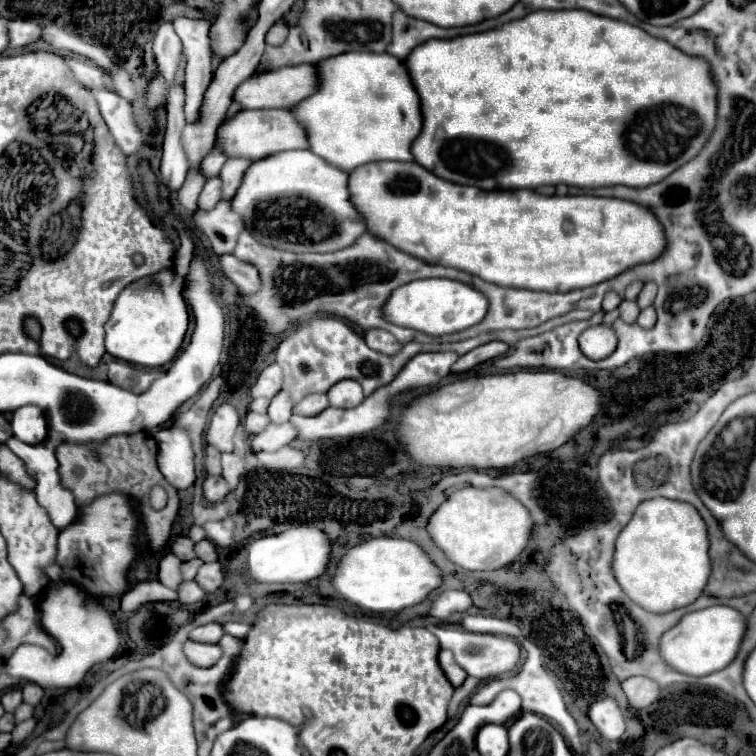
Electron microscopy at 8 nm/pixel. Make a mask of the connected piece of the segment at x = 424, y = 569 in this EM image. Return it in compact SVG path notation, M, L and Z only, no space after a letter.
M382 536L348 550L332 584L348 602L366 612L400 612L424 602L442 584L442 572L416 542Z

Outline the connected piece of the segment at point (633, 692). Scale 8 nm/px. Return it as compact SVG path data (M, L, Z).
M632 676L628 680L622 682L622 688L628 696L628 702L632 708L646 708L650 706L652 702L658 700L658 694L660 694L660 686L646 678L646 676Z

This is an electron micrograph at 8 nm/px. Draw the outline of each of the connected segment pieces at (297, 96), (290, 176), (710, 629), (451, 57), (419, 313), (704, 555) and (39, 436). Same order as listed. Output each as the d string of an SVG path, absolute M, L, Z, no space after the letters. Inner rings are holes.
M300 64L292 68L268 70L258 76L250 76L244 84L240 84L234 92L234 100L248 108L294 108L298 102L306 100L318 90L318 66L316 64Z
M310 150L278 152L276 156L254 162L252 168L248 168L248 176L244 176L244 184L232 198L232 208L236 208L236 212L244 216L246 230L252 232L252 236L260 240L260 244L288 252L336 252L352 246L362 234L366 234L366 220L350 202L348 172L328 164L326 160L320 160L320 156L312 154Z
M710 606L706 610L686 614L684 620L676 624L676 628L670 628L664 634L664 640L660 640L660 648L664 652L664 660L668 660L668 664L672 664L672 668L676 668L678 672L686 672L688 676L708 676L726 668L736 658L746 630L748 620L736 608Z
M540 10L530 12L528 16L508 22L500 28L458 36L456 40L432 40L432 44L422 44L412 52L406 60L410 70L412 82L422 100L422 114L424 114L424 128L422 134L416 138L412 146L412 154L416 162L430 170L434 176L464 184L476 186L480 190L536 190L538 186L578 186L578 188L602 188L602 186L630 186L630 188L644 188L658 184L674 170L690 162L700 154L704 144L710 140L716 120L718 120L718 90L714 84L712 68L708 68L708 60L702 56L690 56L682 50L674 48L670 42L662 38L654 38L642 28L634 24L620 22L614 18L598 16L588 10Z
M428 278L428 280L414 280L402 288L392 292L392 300L384 306L384 314L394 324L414 328L432 336L454 334L480 324L488 312L488 298L478 292L476 288L448 278Z
M644 500L616 540L612 570L624 592L650 612L672 612L702 596L712 574L708 528L698 510L680 500Z
M22 406L12 416L14 436L26 444L40 444L46 438L46 416L38 406Z

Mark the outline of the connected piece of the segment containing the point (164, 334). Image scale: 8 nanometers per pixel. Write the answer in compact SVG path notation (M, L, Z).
M172 270L130 284L116 300L110 320L106 322L106 352L130 364L156 368L170 362L188 330L188 310L182 298L184 278Z

